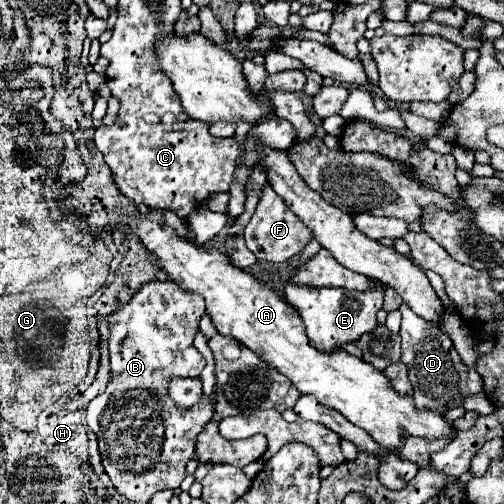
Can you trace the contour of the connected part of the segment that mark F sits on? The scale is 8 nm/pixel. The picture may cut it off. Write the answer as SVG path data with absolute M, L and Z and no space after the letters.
M265 184L261 188L261 196L257 202L257 210L251 216L247 228L245 228L245 242L247 248L265 262L285 262L293 258L297 252L305 248L305 244L313 238L313 232L299 219L285 204L285 200L271 188L271 184Z

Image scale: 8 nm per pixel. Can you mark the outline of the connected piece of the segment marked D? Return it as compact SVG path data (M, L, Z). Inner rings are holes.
M407 304L401 306L401 314L401 362L409 368L413 400L419 410L431 408L439 414L445 414L449 408L461 406L467 396L483 390L483 378L477 374L475 368L469 368L461 362L457 350L453 348L453 342L443 332L439 332L435 324L421 320L415 312L407 308Z

